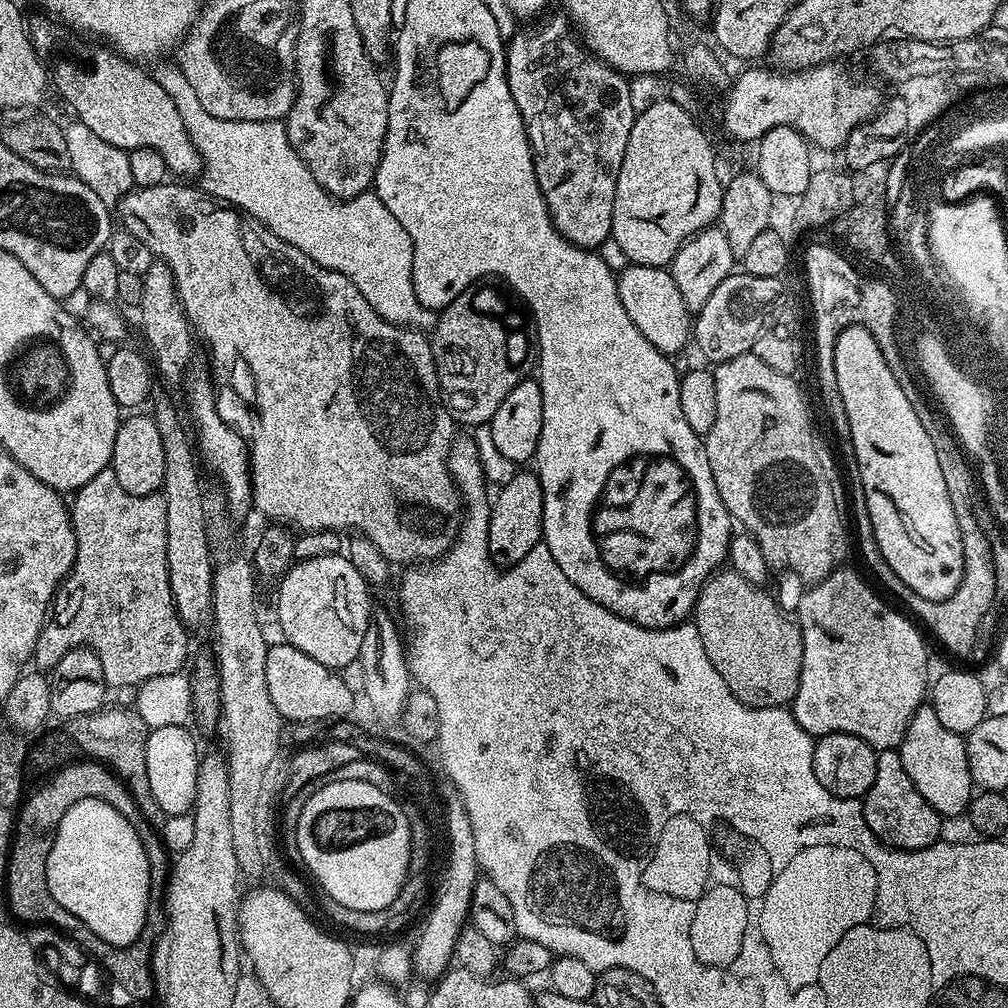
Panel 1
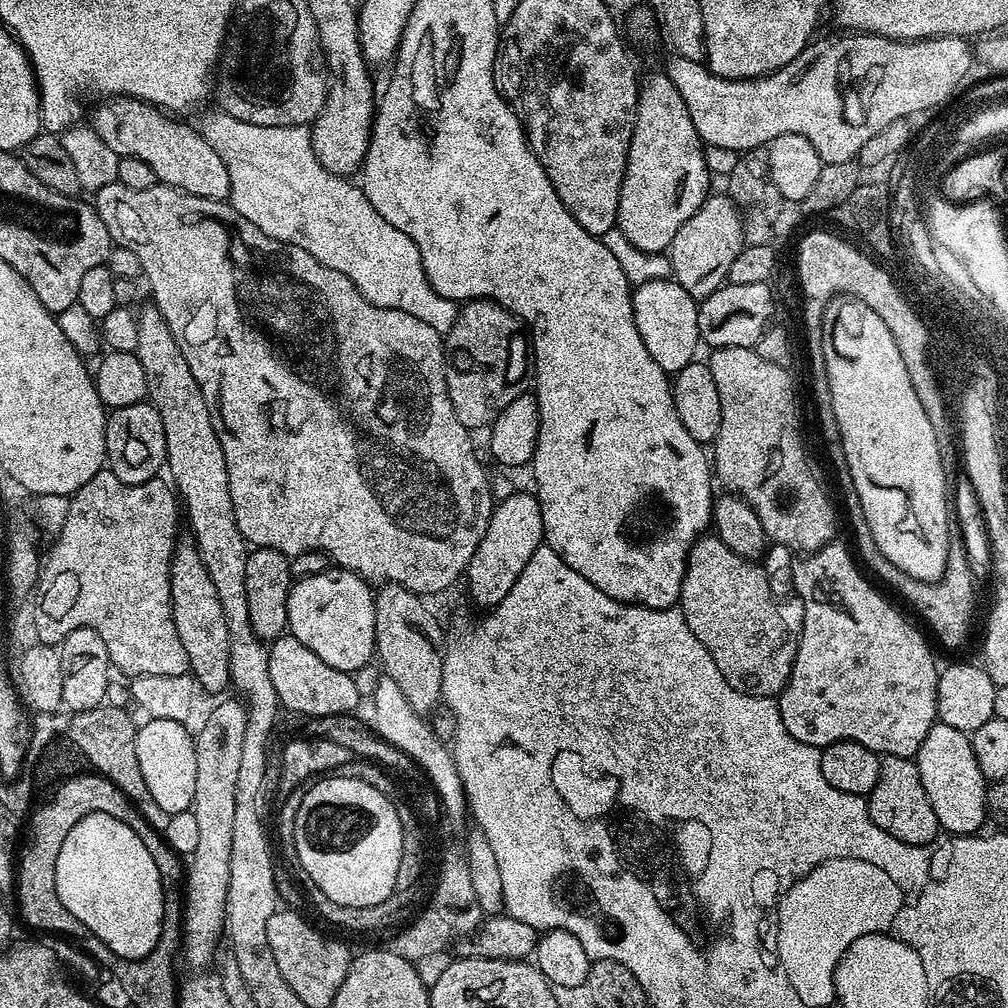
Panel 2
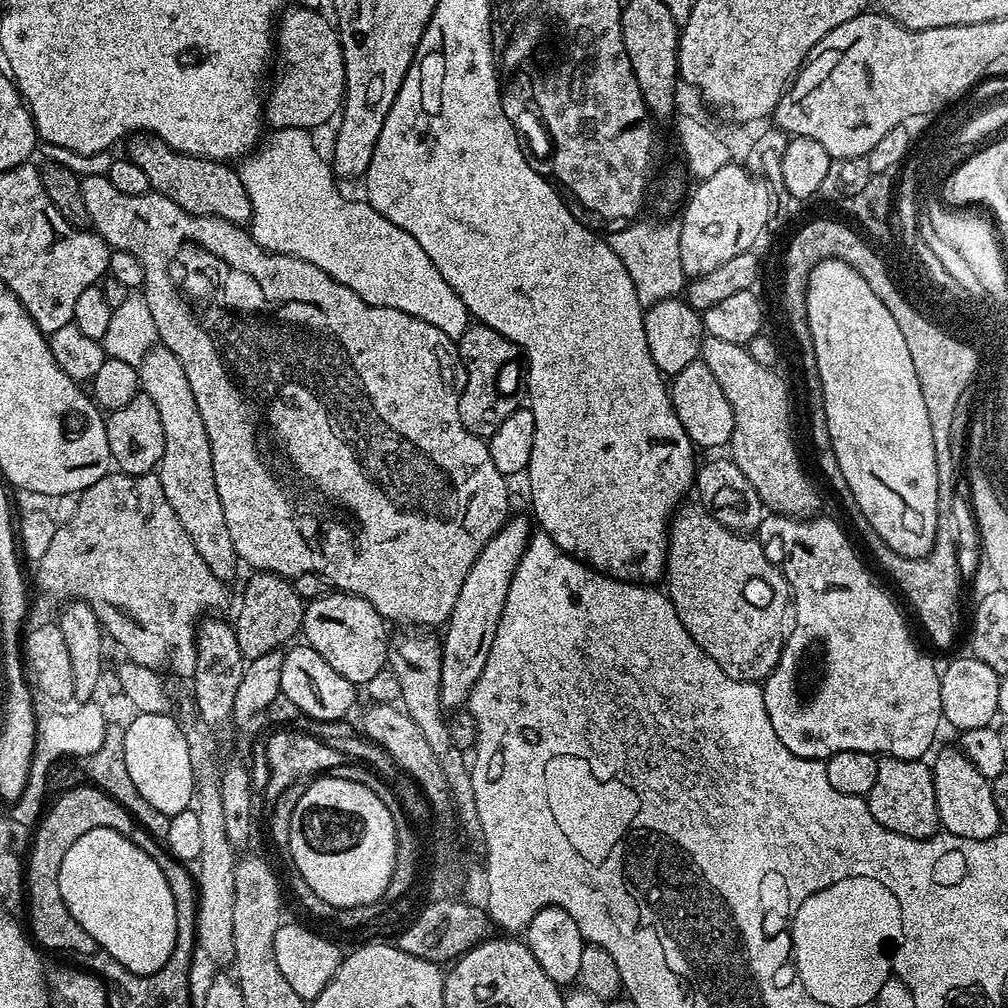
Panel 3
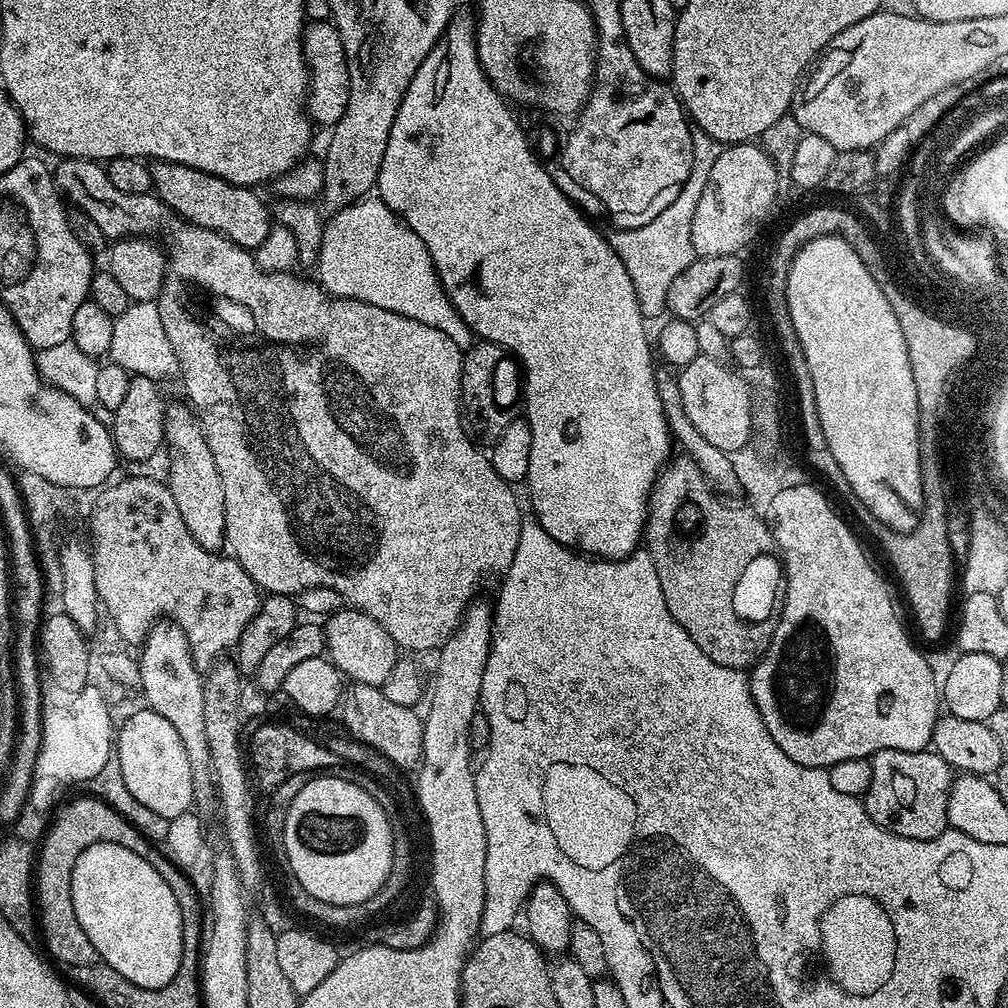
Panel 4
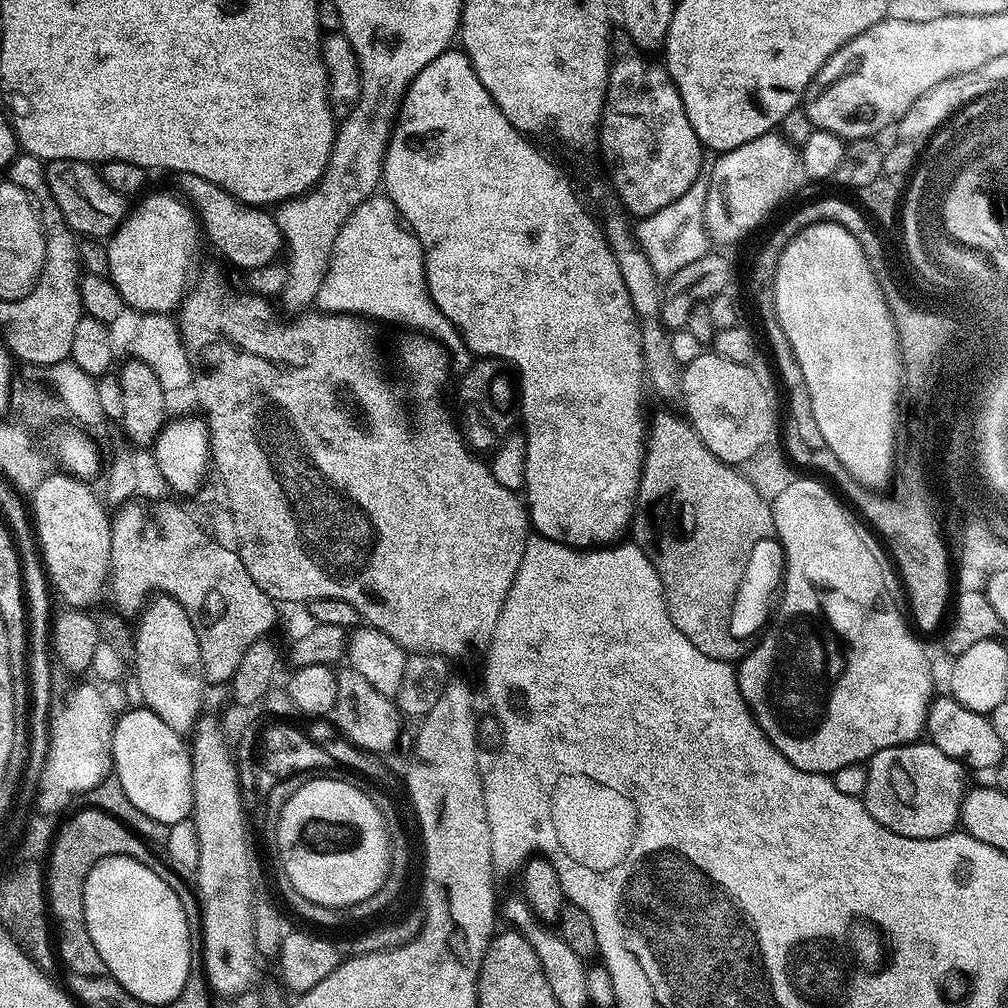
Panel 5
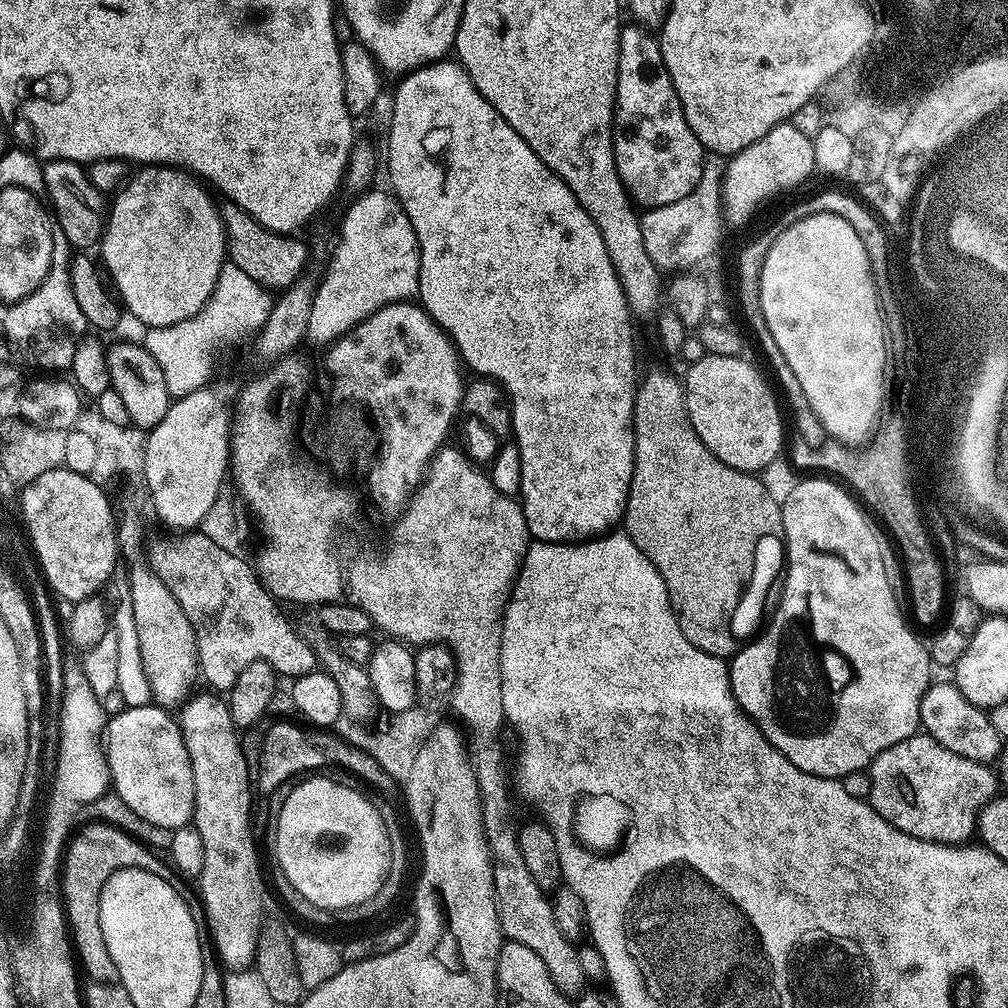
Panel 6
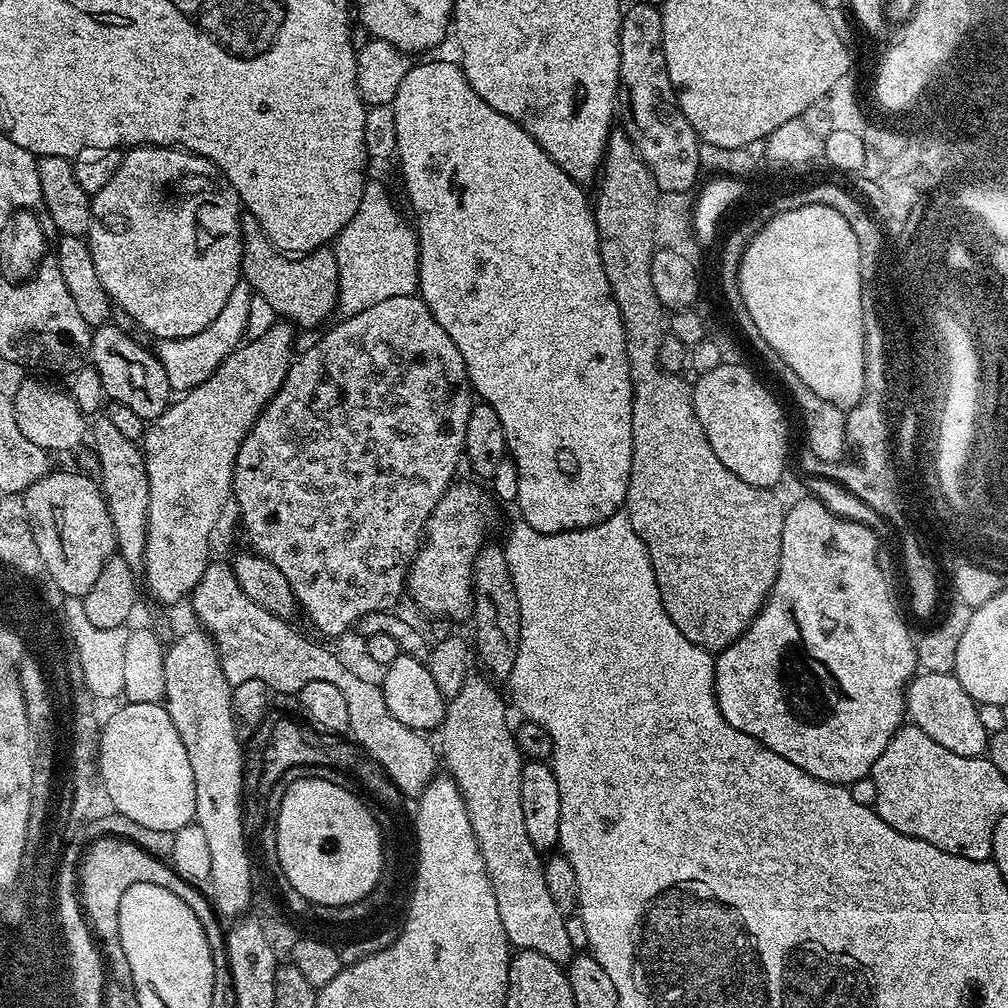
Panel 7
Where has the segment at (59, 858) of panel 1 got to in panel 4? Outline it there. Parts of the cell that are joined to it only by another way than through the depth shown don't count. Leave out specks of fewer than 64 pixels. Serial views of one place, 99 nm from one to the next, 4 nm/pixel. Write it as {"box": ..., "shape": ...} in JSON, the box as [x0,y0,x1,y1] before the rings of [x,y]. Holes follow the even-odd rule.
{"box":[74,842,182,989],"shape":[[[98,842],[74,862],[74,914],[94,942],[97,957],[138,987],[161,989],[180,973],[182,914],[174,890],[144,856],[114,842]]]}

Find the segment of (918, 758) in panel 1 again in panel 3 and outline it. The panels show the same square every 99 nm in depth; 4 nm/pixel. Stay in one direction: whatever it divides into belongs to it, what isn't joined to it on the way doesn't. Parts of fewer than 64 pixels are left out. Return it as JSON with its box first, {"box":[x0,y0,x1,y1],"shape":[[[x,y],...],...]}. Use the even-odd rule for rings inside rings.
{"box":[930,748,1002,840],"shape":[[[952,748],[946,749],[945,752],[937,751],[936,761],[931,761],[930,764],[943,831],[949,836],[990,840],[1002,827],[1000,815],[994,806],[992,785],[985,776],[978,774],[976,767],[965,758],[963,752]]]}

